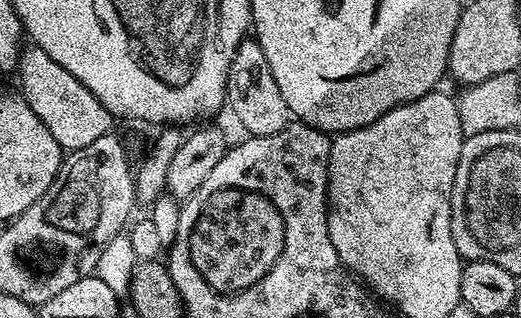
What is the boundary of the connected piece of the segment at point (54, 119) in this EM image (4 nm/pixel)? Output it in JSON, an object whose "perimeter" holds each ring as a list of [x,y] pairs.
{"perimeter":[[[29,45],[19,53],[17,78],[22,98],[65,151],[85,151],[89,149],[92,141],[111,131],[110,124],[114,122],[112,115],[88,88],[38,46]]]}

